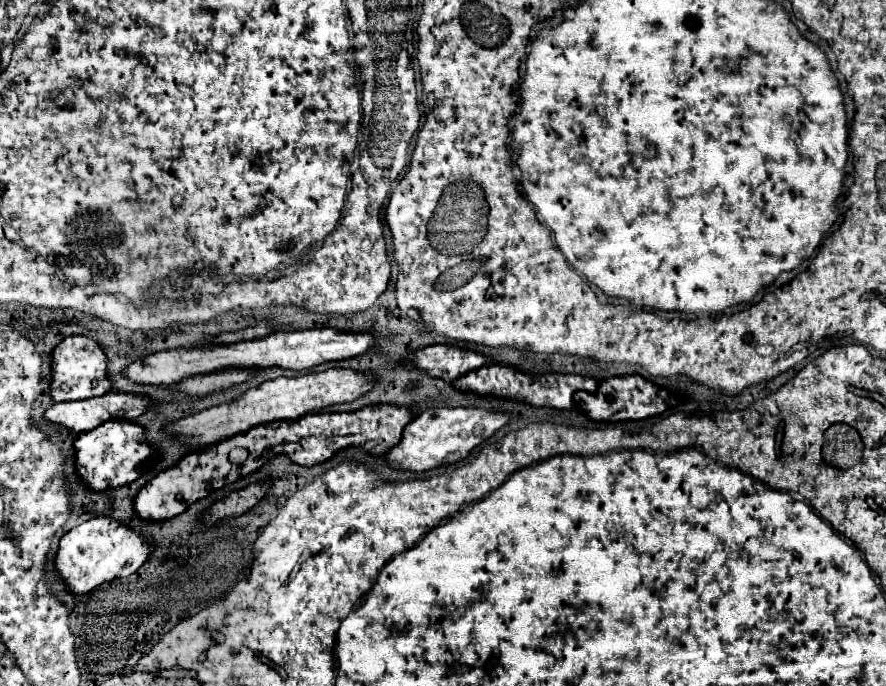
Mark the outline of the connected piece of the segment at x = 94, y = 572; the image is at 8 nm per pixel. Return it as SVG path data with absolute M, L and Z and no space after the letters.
M101 516L87 520L81 526L63 534L53 564L57 574L63 578L67 590L73 596L81 596L101 586L103 582L131 576L149 558L149 550L149 544L129 526L121 524L119 520Z

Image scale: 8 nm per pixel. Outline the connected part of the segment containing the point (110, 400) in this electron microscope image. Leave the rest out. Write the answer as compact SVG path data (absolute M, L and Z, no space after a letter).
M109 392L105 396L99 398L89 398L89 400L77 400L77 402L59 402L53 404L51 408L45 410L43 420L63 426L69 432L81 434L81 432L89 432L109 420L135 420L139 414L145 412L145 408L149 406L149 400L141 398L141 396L131 396L131 394L117 394L117 392Z

